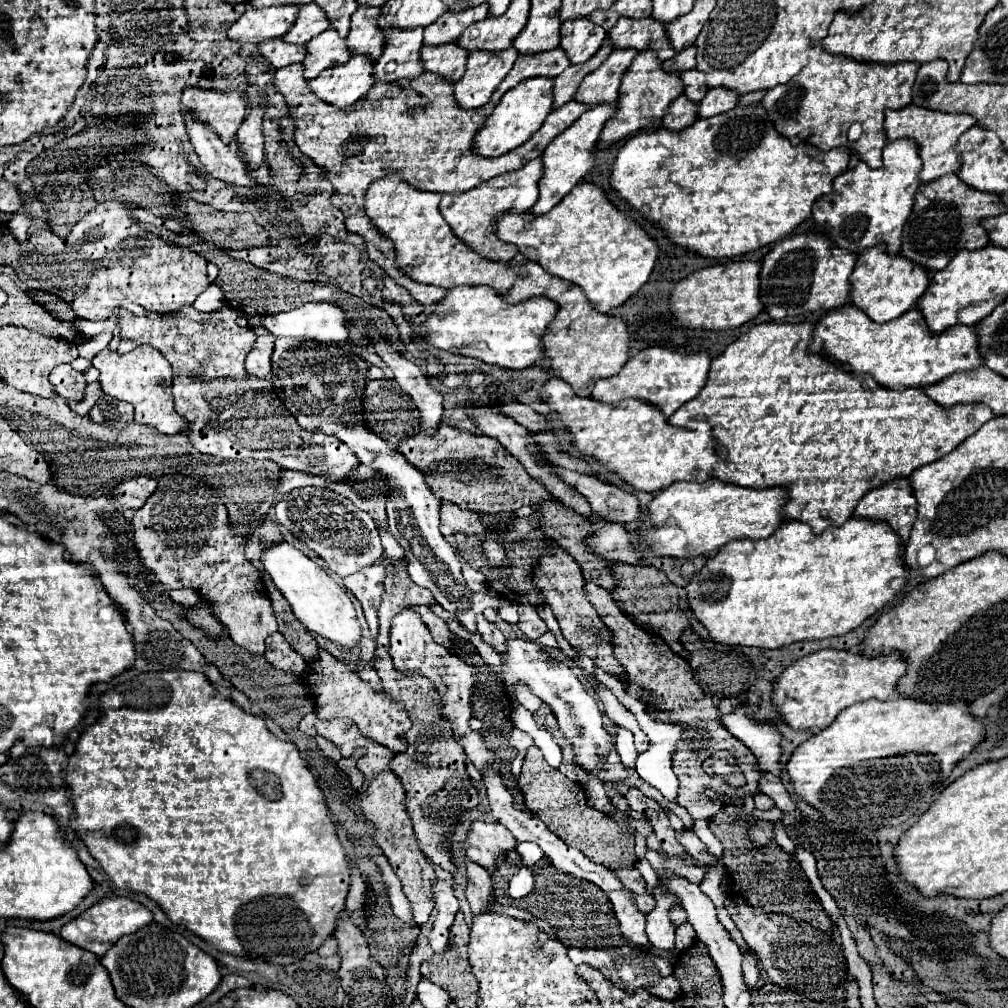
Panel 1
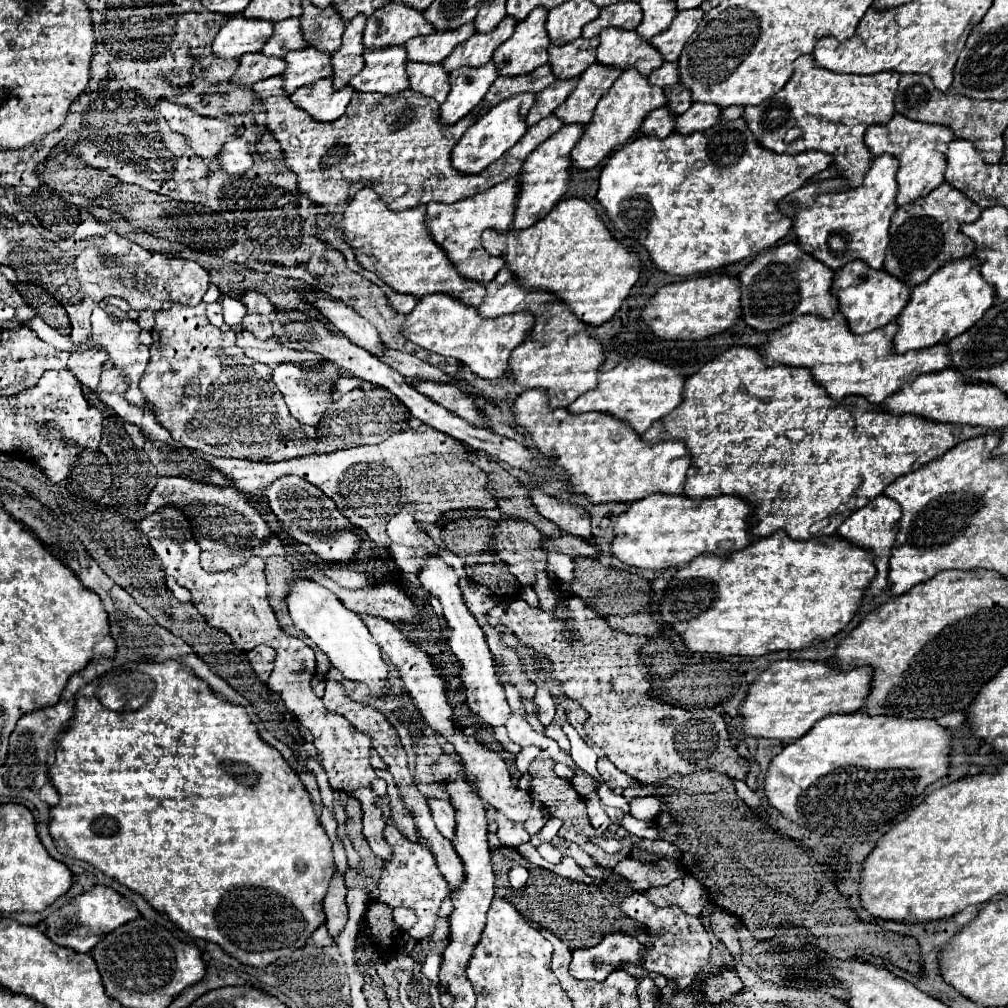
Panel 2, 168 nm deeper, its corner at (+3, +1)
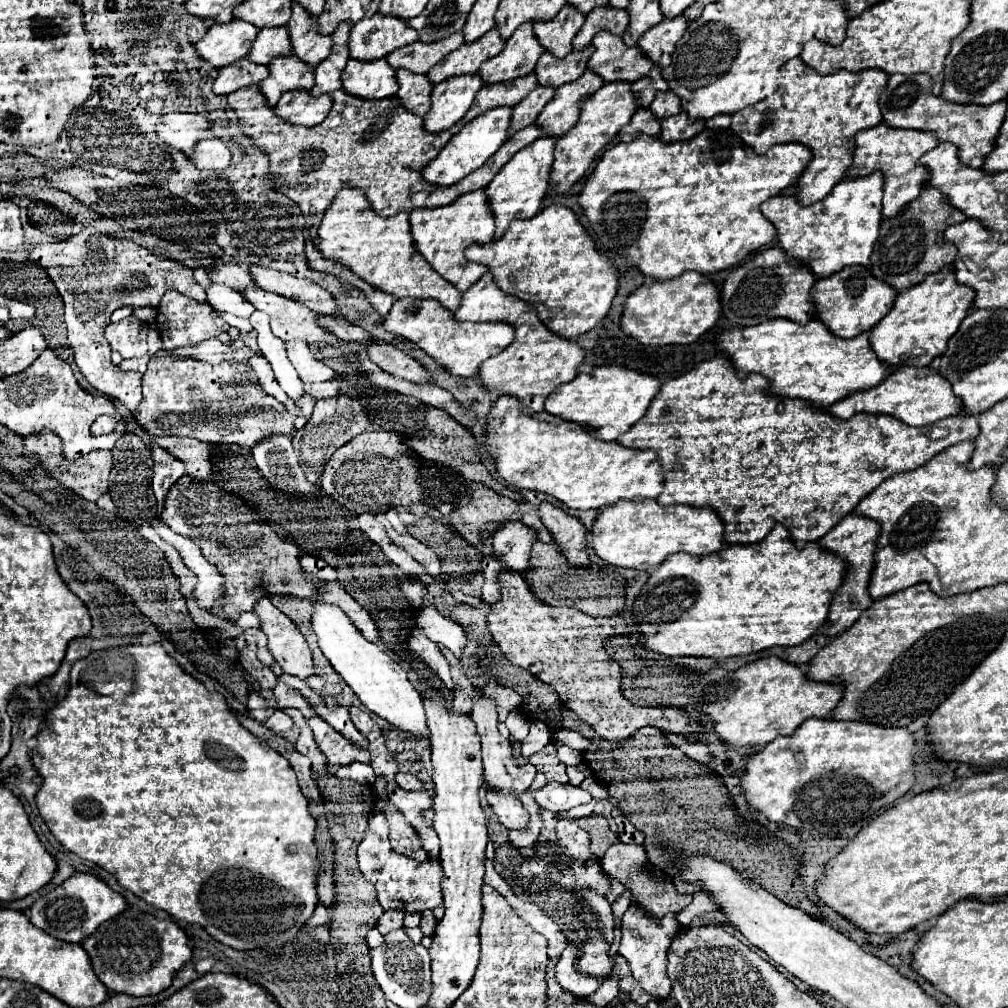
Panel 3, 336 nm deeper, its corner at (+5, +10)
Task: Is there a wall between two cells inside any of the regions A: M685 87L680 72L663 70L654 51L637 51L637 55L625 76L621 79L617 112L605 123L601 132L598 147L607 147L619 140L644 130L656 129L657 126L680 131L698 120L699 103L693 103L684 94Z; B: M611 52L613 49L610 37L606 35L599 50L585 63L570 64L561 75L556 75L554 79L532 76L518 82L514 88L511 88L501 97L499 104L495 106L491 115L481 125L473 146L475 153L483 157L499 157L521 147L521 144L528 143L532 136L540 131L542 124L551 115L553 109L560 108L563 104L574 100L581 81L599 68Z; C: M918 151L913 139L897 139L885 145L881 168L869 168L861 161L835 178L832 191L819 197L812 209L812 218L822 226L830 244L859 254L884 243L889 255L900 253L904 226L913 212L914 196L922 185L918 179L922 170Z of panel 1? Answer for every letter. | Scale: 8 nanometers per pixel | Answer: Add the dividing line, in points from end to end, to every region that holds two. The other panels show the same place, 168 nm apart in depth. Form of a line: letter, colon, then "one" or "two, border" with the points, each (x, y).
A: two, border (683, 93), (668, 105), (660, 123), (661, 125)
B: two, border (554, 79), (552, 88), (554, 108)
C: one

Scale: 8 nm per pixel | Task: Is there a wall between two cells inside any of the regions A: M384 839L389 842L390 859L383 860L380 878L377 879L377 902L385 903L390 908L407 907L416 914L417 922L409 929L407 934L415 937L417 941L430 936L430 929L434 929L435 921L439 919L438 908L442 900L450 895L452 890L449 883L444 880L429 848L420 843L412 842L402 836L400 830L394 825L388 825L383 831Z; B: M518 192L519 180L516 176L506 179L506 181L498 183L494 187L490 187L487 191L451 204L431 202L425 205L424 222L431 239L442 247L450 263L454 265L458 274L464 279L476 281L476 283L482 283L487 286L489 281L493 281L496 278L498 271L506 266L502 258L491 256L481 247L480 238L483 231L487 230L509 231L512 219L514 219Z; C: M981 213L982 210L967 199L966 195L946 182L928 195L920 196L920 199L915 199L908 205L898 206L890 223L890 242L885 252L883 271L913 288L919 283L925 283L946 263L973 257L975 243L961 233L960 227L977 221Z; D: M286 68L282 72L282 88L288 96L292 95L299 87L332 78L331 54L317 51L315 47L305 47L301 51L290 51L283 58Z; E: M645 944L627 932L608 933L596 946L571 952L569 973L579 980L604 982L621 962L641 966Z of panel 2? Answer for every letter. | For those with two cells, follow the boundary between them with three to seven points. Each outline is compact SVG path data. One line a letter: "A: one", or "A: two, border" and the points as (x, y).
A: one
B: one
C: one
D: one
E: one

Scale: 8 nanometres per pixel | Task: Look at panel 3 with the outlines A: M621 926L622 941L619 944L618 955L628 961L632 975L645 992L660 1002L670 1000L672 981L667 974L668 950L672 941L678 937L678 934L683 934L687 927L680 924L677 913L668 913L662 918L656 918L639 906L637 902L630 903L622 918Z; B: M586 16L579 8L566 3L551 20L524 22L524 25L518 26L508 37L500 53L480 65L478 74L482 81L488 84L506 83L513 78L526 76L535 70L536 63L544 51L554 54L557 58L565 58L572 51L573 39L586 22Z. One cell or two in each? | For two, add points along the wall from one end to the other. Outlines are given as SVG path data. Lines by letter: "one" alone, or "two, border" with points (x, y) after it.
A: one
B: two, border (534, 22), (532, 27), (533, 33), (545, 50)

